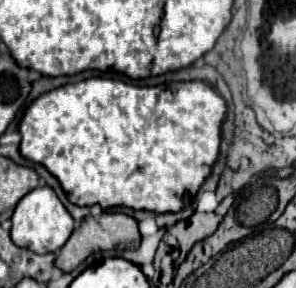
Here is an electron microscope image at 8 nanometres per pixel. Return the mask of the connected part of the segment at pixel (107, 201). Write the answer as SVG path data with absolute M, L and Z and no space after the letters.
M92 77L92 79L84 79L78 83L68 83L62 85L58 89L52 89L44 95L40 95L24 113L24 119L20 123L20 135L22 135L22 143L20 143L20 153L34 161L34 163L42 163L54 177L58 177L58 181L62 183L62 189L66 191L68 199L74 205L100 205L102 209L112 209L112 207L130 207L130 209L146 209L146 211L154 211L154 213L178 213L184 209L184 201L180 201L180 197L184 191L190 191L192 197L198 193L198 189L202 187L202 183L210 177L212 167L220 155L220 143L222 143L222 123L226 121L226 101L224 97L206 81L180 81L180 83L168 83L168 85L156 85L156 87L136 87L124 81L114 81L114 79L100 79L100 77Z

